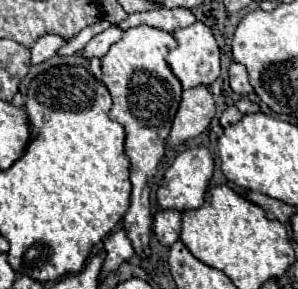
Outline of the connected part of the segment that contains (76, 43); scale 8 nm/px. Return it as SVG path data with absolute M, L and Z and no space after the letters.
M102 19L102 21L98 21L98 23L94 23L94 25L88 25L88 27L84 27L76 37L72 37L58 53L60 55L72 55L74 51L78 51L78 49L84 49L86 47L86 43L94 37L94 35L98 35L98 33L102 33L104 29L108 29L110 27L110 21L106 21L106 19Z

